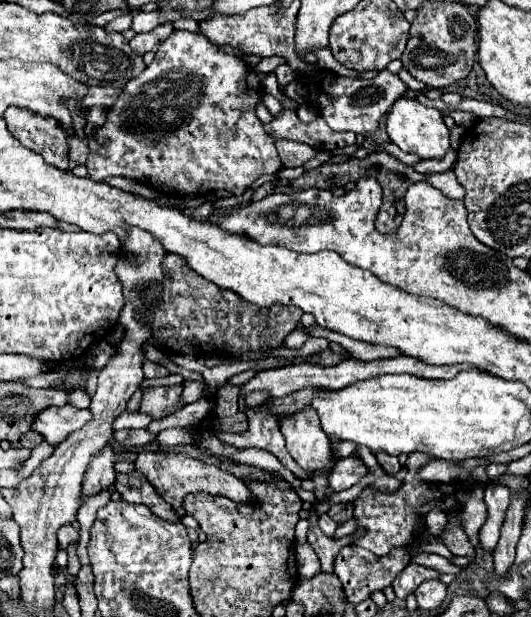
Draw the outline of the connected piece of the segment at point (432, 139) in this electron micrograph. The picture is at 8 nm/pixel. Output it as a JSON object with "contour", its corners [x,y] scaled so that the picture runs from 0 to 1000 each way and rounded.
{"contour":[[[757,156],[742,165],[742,172],[731,182],[727,191],[727,214],[734,227],[757,243],[791,253],[795,259],[806,256],[832,256],[847,243],[847,227],[844,227],[844,207],[832,194],[832,182],[821,175],[806,175],[791,169],[783,159]]]}

